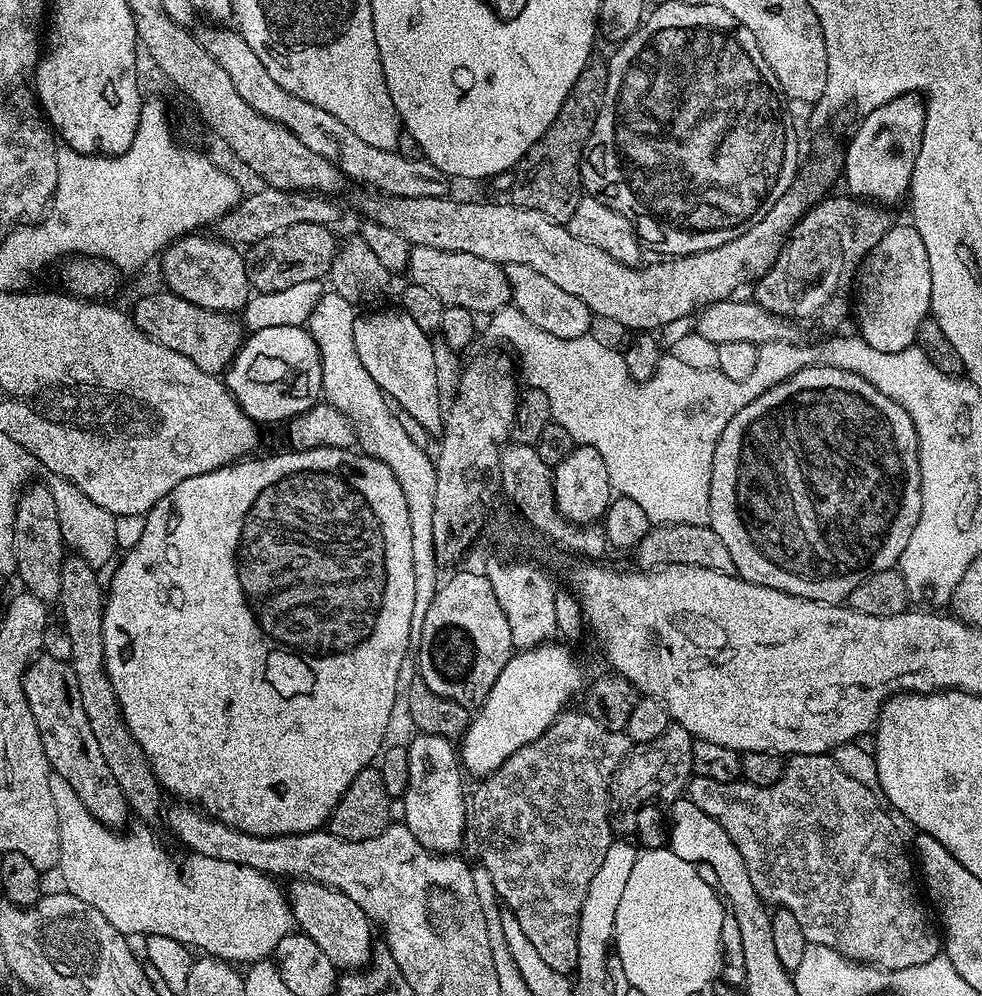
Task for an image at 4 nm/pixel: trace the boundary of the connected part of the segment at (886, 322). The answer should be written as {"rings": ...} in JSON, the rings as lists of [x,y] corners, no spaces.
{"rings":[[[893,226],[882,234],[882,242],[870,250],[864,263],[858,269],[858,291],[862,298],[854,303],[854,320],[861,336],[874,350],[882,350],[882,354],[898,354],[898,350],[906,350],[916,344],[916,335],[924,320],[929,319],[933,309],[930,302],[930,254],[926,254],[926,246],[922,243],[922,234],[911,226]]]}

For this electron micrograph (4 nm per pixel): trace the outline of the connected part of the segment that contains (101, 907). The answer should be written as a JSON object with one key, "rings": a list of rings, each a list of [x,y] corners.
{"rings":[[[52,773],[50,776],[50,794],[53,795],[55,810],[58,811],[59,822],[59,866],[58,874],[64,887],[75,895],[76,898],[94,906],[96,910],[105,915],[106,920],[110,922],[115,929],[127,936],[142,934],[141,936],[160,936],[174,938],[178,942],[187,944],[193,950],[199,950],[201,953],[209,956],[215,956],[218,960],[227,960],[236,966],[251,966],[258,960],[267,960],[275,953],[278,942],[287,932],[293,931],[294,921],[292,918],[291,906],[288,904],[288,898],[283,887],[279,888],[277,881],[266,872],[259,872],[250,866],[238,866],[238,862],[222,862],[222,858],[206,858],[195,854],[185,855],[185,860],[179,864],[174,857],[170,856],[165,846],[159,838],[149,829],[149,825],[142,822],[133,823],[127,830],[116,831],[108,828],[98,822],[96,818],[82,805],[82,800],[70,786],[70,782],[62,775]]]}

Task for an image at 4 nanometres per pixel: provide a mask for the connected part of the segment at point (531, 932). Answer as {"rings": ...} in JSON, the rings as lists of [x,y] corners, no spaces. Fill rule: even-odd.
{"rings":[[[572,711],[561,712],[557,720],[542,735],[534,738],[534,742],[530,742],[526,746],[522,746],[522,750],[510,754],[510,758],[506,758],[506,762],[502,762],[502,766],[498,766],[498,770],[494,770],[477,783],[480,785],[477,786],[476,793],[473,796],[471,793],[470,796],[470,824],[471,827],[476,828],[480,839],[478,860],[492,876],[499,903],[513,912],[519,925],[522,926],[523,933],[529,938],[531,945],[538,950],[539,957],[551,969],[565,974],[575,973],[578,966],[578,918],[582,910],[582,902],[586,902],[586,890],[590,890],[592,872],[598,870],[598,866],[602,866],[602,862],[606,858],[606,850],[610,850],[614,839],[608,787],[612,781],[612,775],[616,773],[616,769],[634,748],[633,742],[626,737],[624,732],[615,732],[602,726],[602,722],[594,722],[594,718],[590,718],[590,714],[586,711]]]}

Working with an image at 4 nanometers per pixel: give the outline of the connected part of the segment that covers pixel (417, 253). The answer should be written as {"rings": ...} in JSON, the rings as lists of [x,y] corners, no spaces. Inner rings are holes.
{"rings":[[[415,246],[406,269],[409,281],[437,295],[447,307],[462,306],[473,314],[493,314],[512,304],[512,291],[508,273],[501,265],[486,258],[474,258],[474,254],[462,254],[450,250],[434,250],[434,246]]]}

